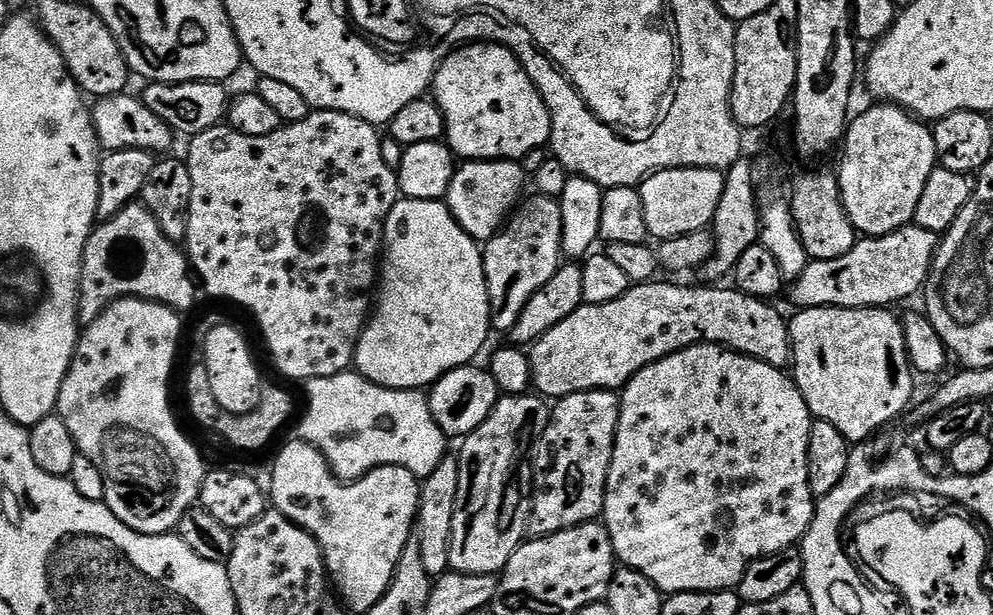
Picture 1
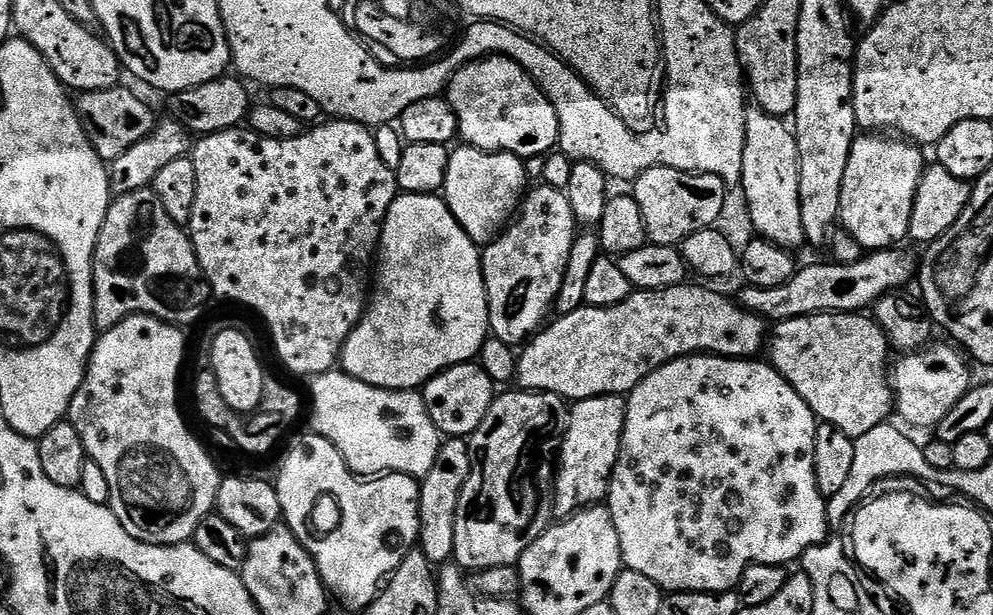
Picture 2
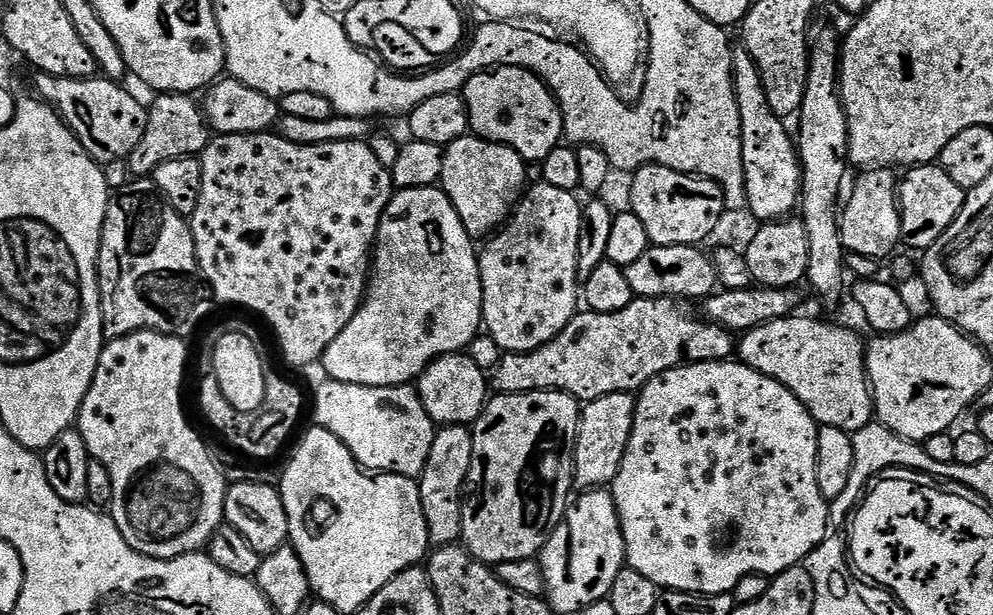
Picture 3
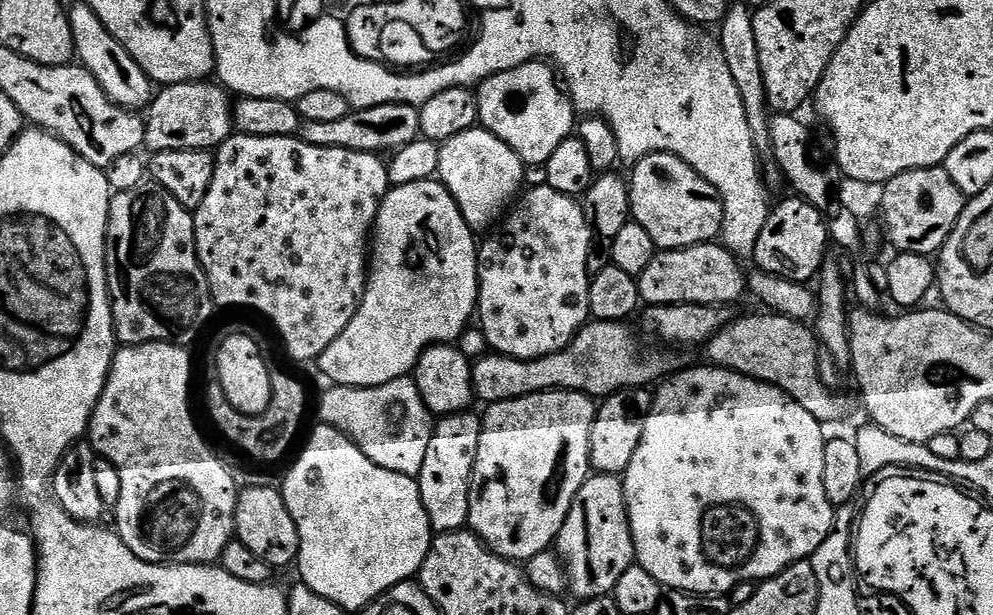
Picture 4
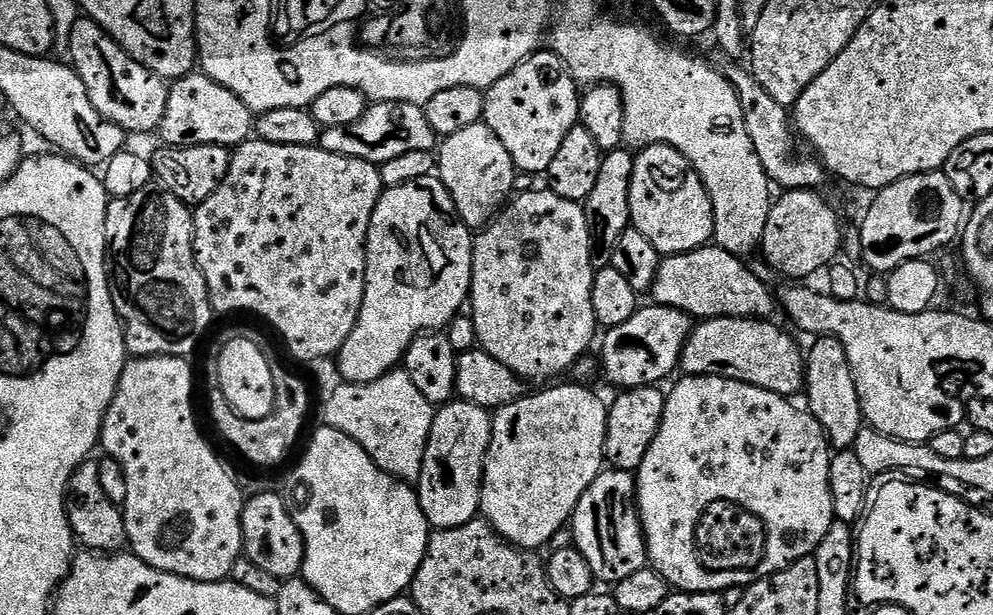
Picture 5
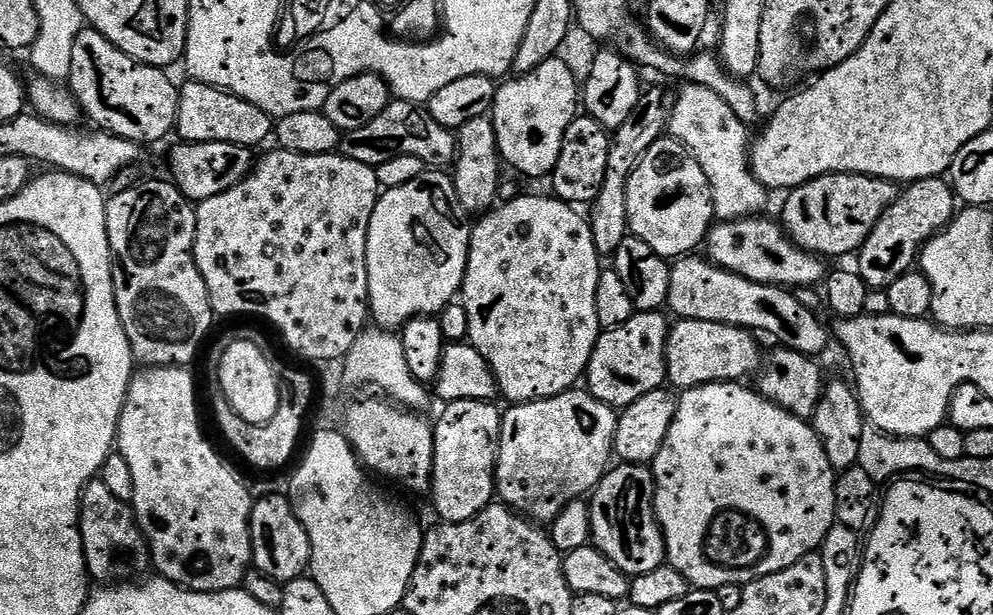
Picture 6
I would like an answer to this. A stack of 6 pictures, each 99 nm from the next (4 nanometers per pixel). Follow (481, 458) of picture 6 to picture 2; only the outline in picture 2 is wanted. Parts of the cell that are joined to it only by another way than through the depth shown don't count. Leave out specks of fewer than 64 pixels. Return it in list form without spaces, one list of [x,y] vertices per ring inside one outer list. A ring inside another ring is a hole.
[[[464,438],[445,439],[438,450],[438,458],[434,458],[434,466],[430,466],[430,474],[426,474],[419,481],[420,539],[418,551],[426,554],[426,558],[433,566],[443,566],[454,557],[454,522],[466,478],[470,478],[468,440]]]

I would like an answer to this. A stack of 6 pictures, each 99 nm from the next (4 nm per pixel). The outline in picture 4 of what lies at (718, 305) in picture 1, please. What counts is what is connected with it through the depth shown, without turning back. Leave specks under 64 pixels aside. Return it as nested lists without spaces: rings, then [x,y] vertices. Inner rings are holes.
[[[592,320],[580,328],[576,337],[562,350],[537,360],[519,360],[499,354],[482,356],[472,366],[475,399],[484,400],[483,403],[489,405],[522,398],[535,392],[557,390],[607,398],[621,392],[623,388],[648,388],[685,367],[686,361],[676,353],[679,351],[647,352],[636,341],[637,333],[632,333],[628,326],[619,320]]]

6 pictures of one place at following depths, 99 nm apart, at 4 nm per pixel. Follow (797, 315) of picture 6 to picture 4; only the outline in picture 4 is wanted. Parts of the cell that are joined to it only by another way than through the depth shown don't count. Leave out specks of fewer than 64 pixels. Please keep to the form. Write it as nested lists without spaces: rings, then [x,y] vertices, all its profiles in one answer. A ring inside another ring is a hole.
[[[709,242],[707,244],[695,244],[689,248],[669,248],[657,251],[656,256],[642,270],[638,277],[640,286],[640,299],[645,305],[654,304],[715,304],[717,306],[735,305],[735,300],[746,292],[746,272],[741,261],[733,256],[723,243]]]

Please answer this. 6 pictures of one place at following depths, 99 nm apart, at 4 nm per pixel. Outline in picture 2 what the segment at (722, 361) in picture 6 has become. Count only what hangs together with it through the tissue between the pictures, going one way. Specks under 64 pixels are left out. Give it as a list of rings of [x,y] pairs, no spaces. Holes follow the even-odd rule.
[[[815,312],[812,316],[803,316],[793,320],[781,320],[771,329],[770,335],[766,340],[766,356],[772,367],[782,374],[782,378],[786,378],[786,382],[790,382],[790,386],[800,395],[802,402],[806,402],[806,406],[810,406],[810,410],[816,415],[817,421],[830,426],[838,426],[838,430],[842,430],[842,434],[853,438],[862,434],[870,434],[870,430],[874,430],[874,426],[885,423],[891,417],[888,415],[893,415],[894,397],[890,383],[888,352],[890,353],[888,339],[884,331],[876,325],[875,319],[871,315],[857,314],[855,312]]]

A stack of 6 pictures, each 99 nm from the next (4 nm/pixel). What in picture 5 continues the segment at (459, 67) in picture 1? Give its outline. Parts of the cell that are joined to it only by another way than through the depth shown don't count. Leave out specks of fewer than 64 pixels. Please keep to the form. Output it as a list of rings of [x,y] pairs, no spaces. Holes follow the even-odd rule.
[[[551,50],[533,52],[484,92],[484,119],[506,146],[521,173],[547,173],[562,138],[580,123],[581,89],[561,56]]]

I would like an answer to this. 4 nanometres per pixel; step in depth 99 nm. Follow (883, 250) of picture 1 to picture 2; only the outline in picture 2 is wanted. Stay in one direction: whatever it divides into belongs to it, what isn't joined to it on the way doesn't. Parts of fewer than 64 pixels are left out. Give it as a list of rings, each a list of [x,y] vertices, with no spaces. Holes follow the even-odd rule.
[[[885,250],[868,252],[858,262],[849,264],[812,264],[809,268],[801,267],[782,286],[769,288],[741,287],[738,302],[746,310],[758,314],[765,322],[793,320],[803,316],[812,316],[815,312],[855,312],[868,310],[878,298],[887,292],[903,289],[908,279],[915,277],[918,264],[911,260],[904,250]]]

